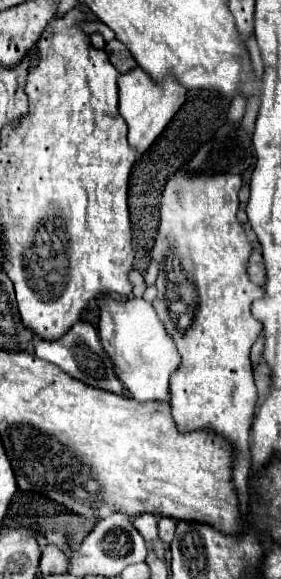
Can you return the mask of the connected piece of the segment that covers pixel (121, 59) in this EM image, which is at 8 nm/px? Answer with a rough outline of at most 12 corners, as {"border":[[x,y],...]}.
{"border":[[119,42],[105,44],[111,64],[119,72],[137,68],[131,52]]}

